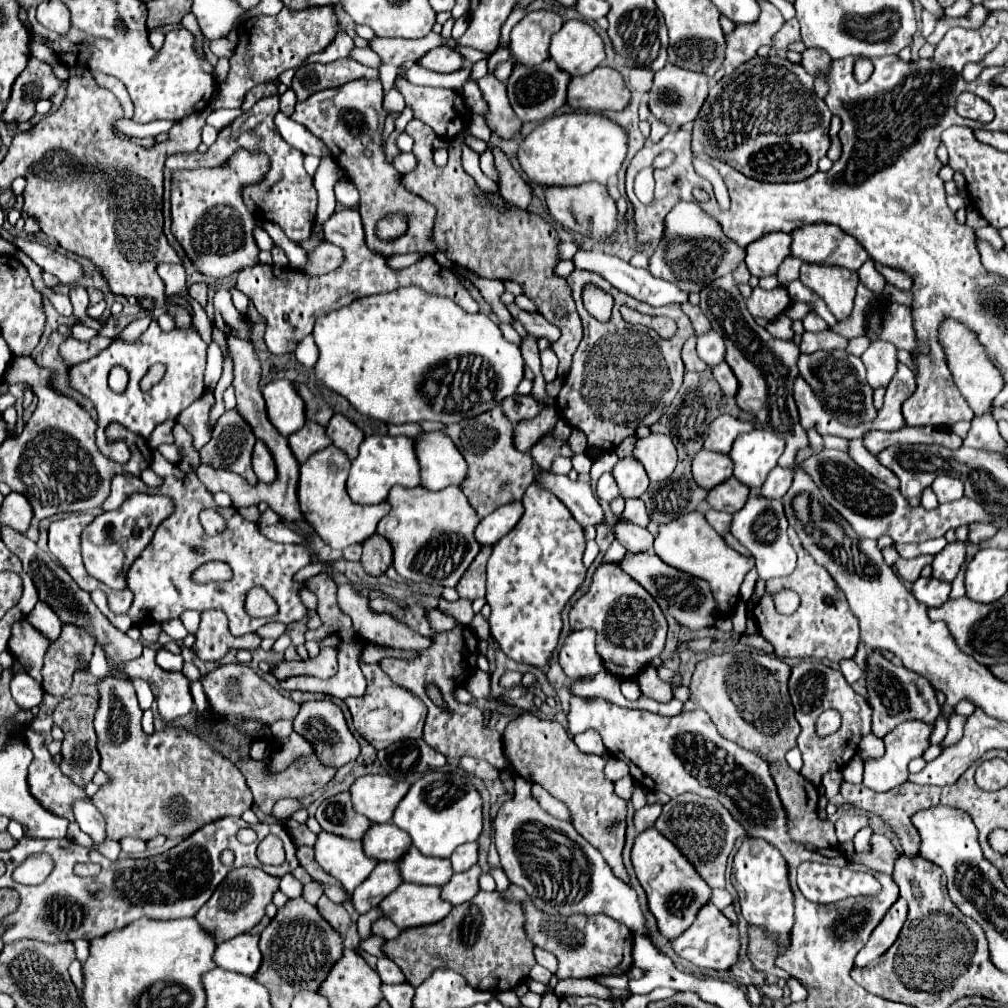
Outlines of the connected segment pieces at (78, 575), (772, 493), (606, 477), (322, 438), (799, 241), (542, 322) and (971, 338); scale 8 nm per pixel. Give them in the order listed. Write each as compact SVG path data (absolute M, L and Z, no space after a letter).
M67 513L61 516L61 520L55 520L49 528L49 550L51 554L61 562L61 566L71 574L71 578L85 590L93 592L95 588L105 588L101 582L91 578L83 566L81 558L81 546L79 538L81 532L91 520L95 518L93 514L87 513Z
M773 468L767 482L761 486L759 490L759 496L763 498L775 498L775 500L781 500L783 494L789 490L791 482L793 482L793 474L795 474L795 468L789 470L789 468Z
M603 474L601 478L599 478L599 482L597 482L597 496L601 498L601 500L605 500L605 502L613 502L617 496L621 496L619 494L619 488L615 486L615 480L613 480L613 474Z
M305 422L301 430L289 436L289 446L295 454L295 458L303 464L313 452L323 450L331 444L331 438L327 438L325 428L317 426L317 422Z
M815 224L795 230L791 244L791 256L801 258L807 264L839 266L847 270L859 270L869 254L837 226Z
M511 304L509 306L509 312L511 312L511 316L515 318L515 320L519 320L523 326L525 326L525 330L531 334L531 336L535 336L535 338L547 338L549 342L555 342L555 340L559 340L559 328L557 326L553 326L551 322L547 322L541 314L529 314L529 312L525 312L525 310L521 310L517 304Z
M945 318L939 328L939 340L941 340L943 352L945 352L945 362L947 362L947 368L951 370L953 382L959 388L959 392L965 396L971 410L977 416L991 410L993 398L1003 388L1003 376L1001 376L999 368L989 360L987 352L983 350L983 346L975 338L975 332L969 330L967 326L963 326L963 322L959 322L959 320Z

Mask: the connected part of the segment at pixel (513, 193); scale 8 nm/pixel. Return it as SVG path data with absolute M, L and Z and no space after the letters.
M493 148L493 156L495 156L495 166L499 170L499 192L505 200L509 200L513 206L517 206L519 210L527 208L527 204L531 202L531 188L525 184L525 180L513 170L511 162L507 160L507 156L499 150Z

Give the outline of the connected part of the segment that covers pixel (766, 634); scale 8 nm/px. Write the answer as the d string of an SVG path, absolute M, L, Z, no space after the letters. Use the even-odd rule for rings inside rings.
M789 530L789 540L799 556L797 568L791 576L773 578L765 584L765 596L753 610L755 624L759 624L759 634L773 644L777 658L825 658L831 664L853 658L861 640L859 620L855 618L855 614L851 614L851 608L847 606L847 600L843 598L839 586L835 586L835 580L823 566L815 564L807 550L801 546L795 530ZM781 590L793 590L801 598L799 608L791 616L783 616L775 610L773 592Z

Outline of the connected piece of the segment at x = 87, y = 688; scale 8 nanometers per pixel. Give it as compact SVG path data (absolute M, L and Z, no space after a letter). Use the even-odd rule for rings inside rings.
M76 671L73 675L72 685L69 691L65 694L65 698L71 698L79 694L98 696L97 684L98 679L95 678L89 671Z

